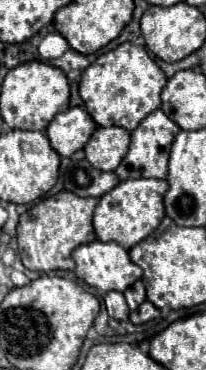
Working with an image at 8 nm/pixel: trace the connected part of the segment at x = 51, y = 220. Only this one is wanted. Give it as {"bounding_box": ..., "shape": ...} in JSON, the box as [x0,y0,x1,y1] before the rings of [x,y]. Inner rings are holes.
{"bounding_box":[17,190,97,274],"shape":[[[63,190],[55,196],[39,200],[39,204],[21,214],[17,224],[17,244],[23,266],[39,274],[47,274],[53,270],[73,270],[73,248],[95,240],[91,218],[97,202],[97,198],[79,198],[73,192]]]}

